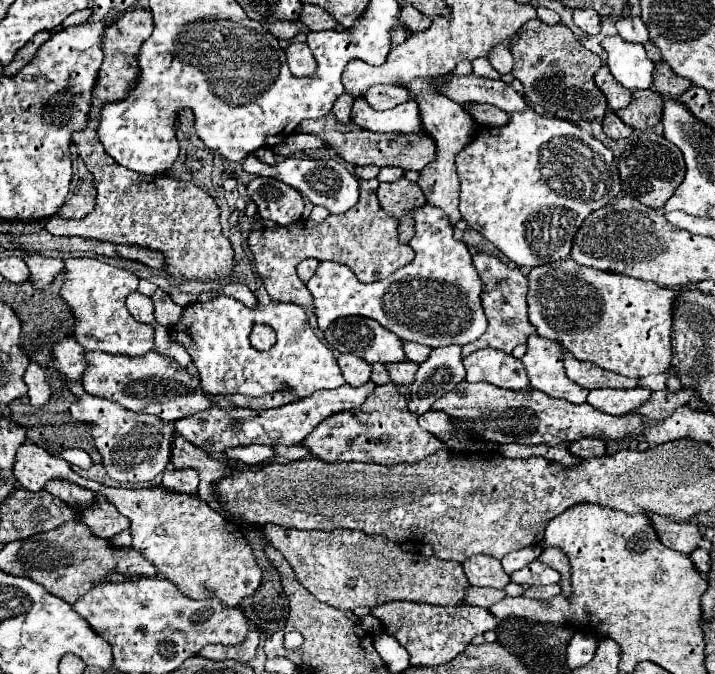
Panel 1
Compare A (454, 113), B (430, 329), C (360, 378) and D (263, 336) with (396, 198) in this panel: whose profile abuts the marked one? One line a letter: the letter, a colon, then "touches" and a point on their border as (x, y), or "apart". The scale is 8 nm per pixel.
A: touches (422, 192)
B: touches (414, 221)
C: apart
D: apart

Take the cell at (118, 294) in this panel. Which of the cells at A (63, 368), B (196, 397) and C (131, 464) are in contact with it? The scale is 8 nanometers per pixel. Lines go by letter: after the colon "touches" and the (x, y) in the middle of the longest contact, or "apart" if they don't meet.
A: touches (79, 343)
B: touches (119, 354)
C: apart

